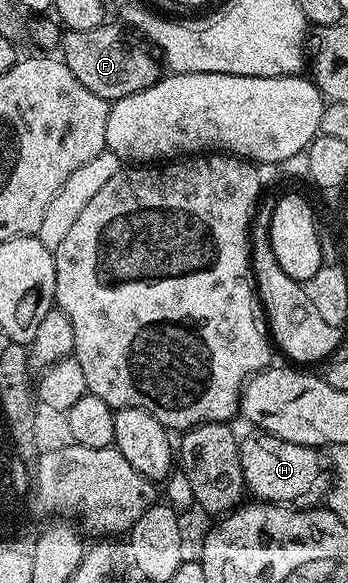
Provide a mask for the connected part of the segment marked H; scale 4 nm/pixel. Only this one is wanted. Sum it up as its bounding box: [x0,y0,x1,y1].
[239,430,320,505]

